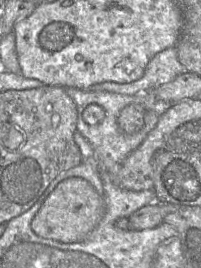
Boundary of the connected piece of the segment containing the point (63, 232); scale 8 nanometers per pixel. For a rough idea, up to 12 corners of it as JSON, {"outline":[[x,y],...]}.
{"outline":[[68,178],[31,221],[41,238],[84,240],[105,201],[85,179]]}

